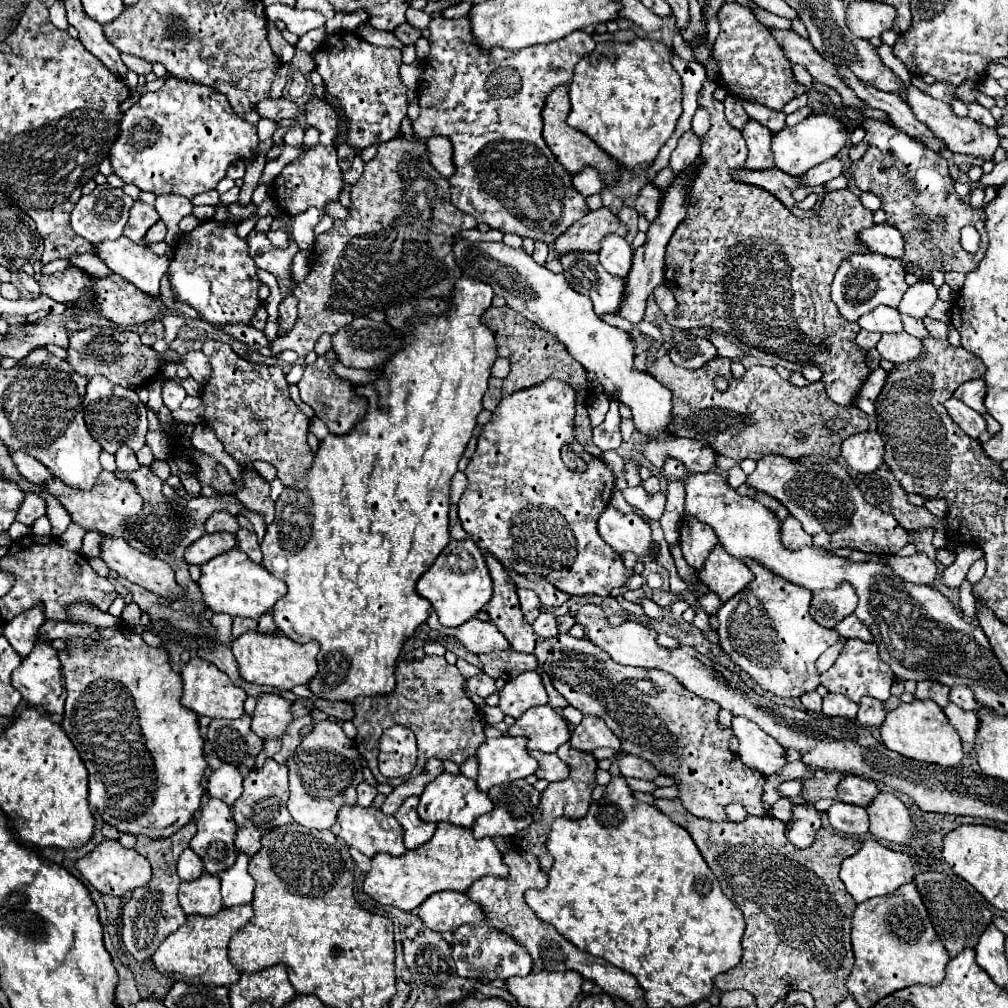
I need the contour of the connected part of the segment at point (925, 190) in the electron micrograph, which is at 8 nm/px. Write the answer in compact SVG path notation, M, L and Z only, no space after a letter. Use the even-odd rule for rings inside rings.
M865 120L863 128L867 130L865 140L869 142L869 150L861 160L851 162L849 174L861 192L873 192L881 198L881 210L887 214L887 224L905 236L905 254L901 256L901 262L905 266L919 266L905 270L927 282L935 270L971 272L977 268L987 250L987 234L983 228L985 210L975 210L955 192L947 160L921 144L921 140L907 136L891 124ZM963 226L977 228L981 236L977 252L965 252L961 248L959 232Z

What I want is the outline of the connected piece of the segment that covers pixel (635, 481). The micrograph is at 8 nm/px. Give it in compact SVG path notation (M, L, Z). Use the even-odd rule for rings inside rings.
M635 462L625 463L625 479L629 487L639 486L641 484L641 478L639 478L639 472L637 472L637 464Z

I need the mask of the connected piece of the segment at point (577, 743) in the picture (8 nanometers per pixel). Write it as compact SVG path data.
M585 716L571 734L571 746L583 752L593 752L595 748L613 748L621 750L619 738L601 722L597 716Z

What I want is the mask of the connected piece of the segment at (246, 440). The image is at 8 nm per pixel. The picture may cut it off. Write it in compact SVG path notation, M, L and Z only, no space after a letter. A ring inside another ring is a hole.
M205 340L201 352L209 358L211 376L203 386L201 400L205 404L203 422L215 430L215 436L239 464L255 460L269 462L277 468L277 478L289 486L305 474L313 462L313 452L307 444L309 418L299 412L289 398L289 384L279 366L251 364L239 358L229 344Z

